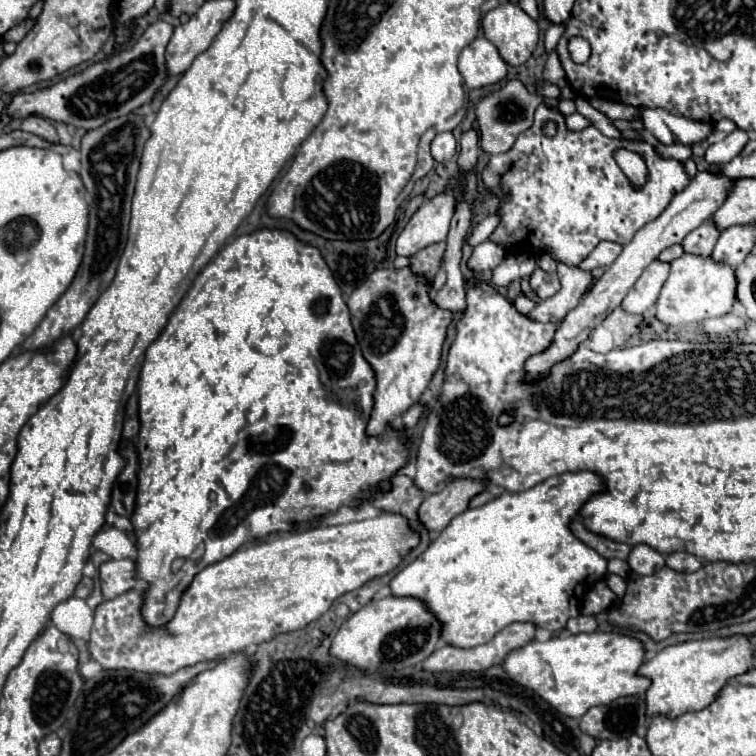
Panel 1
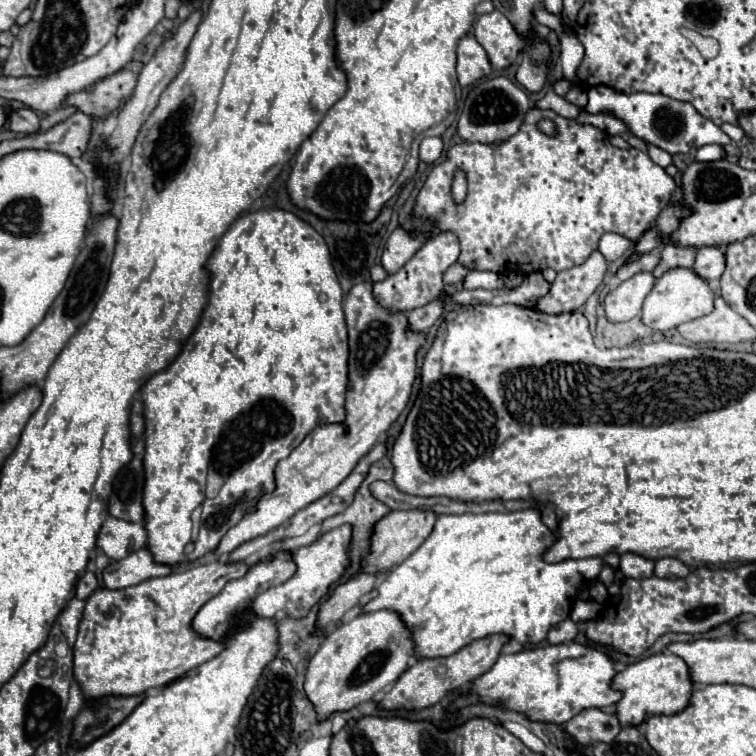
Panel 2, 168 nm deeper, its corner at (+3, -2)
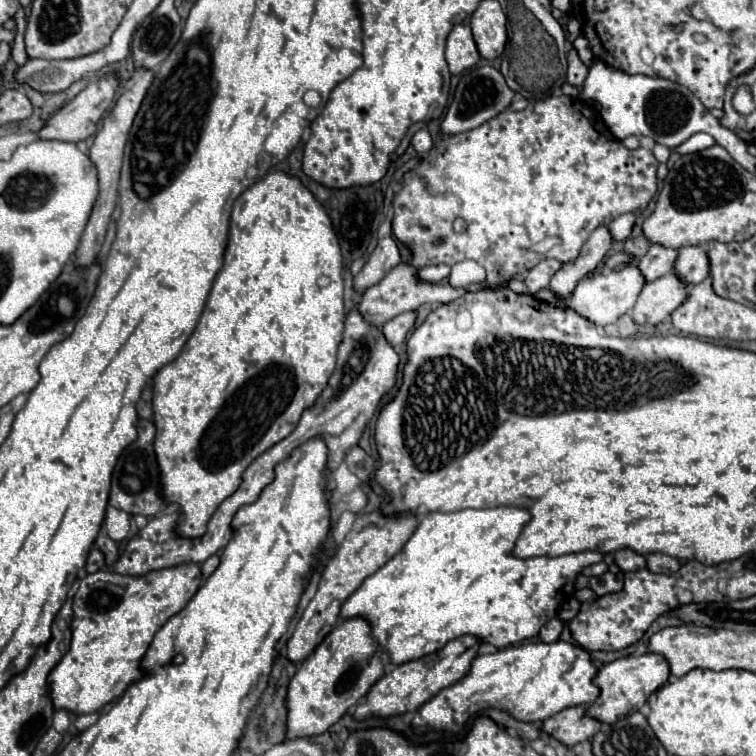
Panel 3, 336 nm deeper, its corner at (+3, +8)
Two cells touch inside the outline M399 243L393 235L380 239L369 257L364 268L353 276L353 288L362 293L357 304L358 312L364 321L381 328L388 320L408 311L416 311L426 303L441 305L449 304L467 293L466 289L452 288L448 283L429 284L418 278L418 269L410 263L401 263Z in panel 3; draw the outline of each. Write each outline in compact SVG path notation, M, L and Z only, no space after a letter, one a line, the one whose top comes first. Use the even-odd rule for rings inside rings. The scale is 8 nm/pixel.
M393 235L378 241L374 252L366 259L364 268L353 276L353 288L356 292L363 293L378 284L392 268L401 264L399 245Z
M401 263L395 266L378 282L378 284L368 288L362 293L362 297L357 304L358 312L364 321L381 328L388 320L395 318L399 314L408 311L416 311L419 306L426 303L441 305L449 304L467 293L466 289L452 288L448 283L429 284L418 278L418 269L410 263Z

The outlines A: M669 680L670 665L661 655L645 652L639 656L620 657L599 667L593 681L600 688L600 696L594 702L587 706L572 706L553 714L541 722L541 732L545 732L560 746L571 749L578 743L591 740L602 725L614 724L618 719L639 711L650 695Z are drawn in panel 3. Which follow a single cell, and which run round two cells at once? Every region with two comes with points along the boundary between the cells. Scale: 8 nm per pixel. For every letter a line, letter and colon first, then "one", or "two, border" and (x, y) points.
A: two, border (585, 706), (585, 713), (603, 724)

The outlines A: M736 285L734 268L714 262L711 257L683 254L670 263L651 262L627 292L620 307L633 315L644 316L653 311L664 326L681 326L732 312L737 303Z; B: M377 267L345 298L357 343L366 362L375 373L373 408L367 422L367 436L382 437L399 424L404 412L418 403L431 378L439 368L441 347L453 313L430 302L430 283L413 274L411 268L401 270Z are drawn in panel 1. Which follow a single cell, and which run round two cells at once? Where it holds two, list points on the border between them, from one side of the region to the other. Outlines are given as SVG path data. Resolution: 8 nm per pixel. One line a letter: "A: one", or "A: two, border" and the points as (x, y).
A: two, border (670, 263), (668, 275), (654, 302), (654, 310)
B: one

